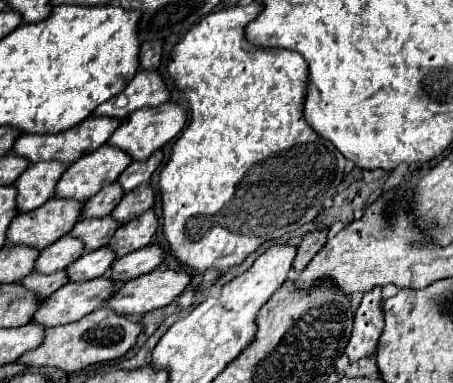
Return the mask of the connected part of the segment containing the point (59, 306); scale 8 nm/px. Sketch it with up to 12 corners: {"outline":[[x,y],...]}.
{"outline":[[107,277],[67,283],[31,319],[45,329],[79,321],[115,291]]}

